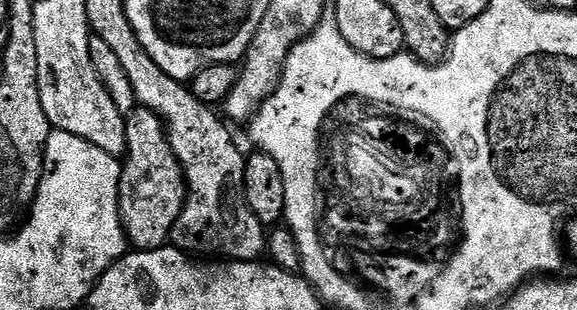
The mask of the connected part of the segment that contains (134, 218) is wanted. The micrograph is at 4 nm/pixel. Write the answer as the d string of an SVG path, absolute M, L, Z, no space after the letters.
M143 106L128 112L125 120L125 154L119 181L119 213L126 240L139 251L154 251L166 246L173 234L175 221L179 221L179 213L183 213L186 190L185 170L171 149L161 118Z

